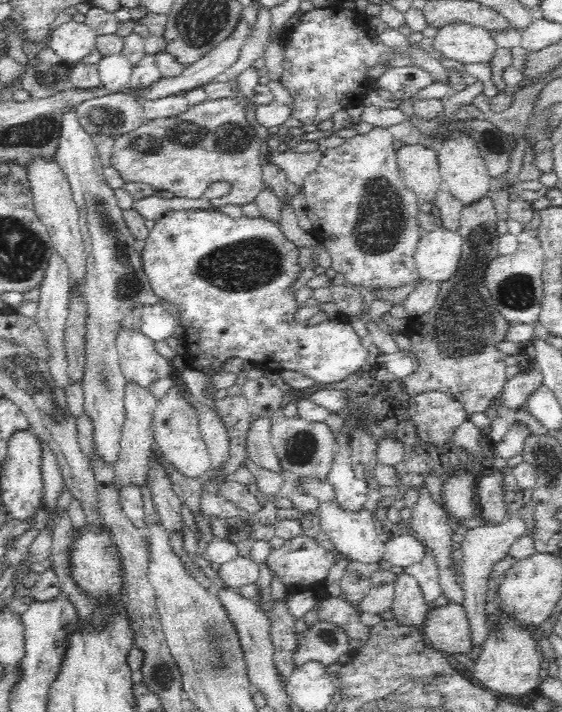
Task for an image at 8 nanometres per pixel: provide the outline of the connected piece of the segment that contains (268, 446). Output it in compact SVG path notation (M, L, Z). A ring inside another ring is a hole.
M256 416L246 432L247 452L250 460L264 470L282 472L280 460L271 443L272 417Z

